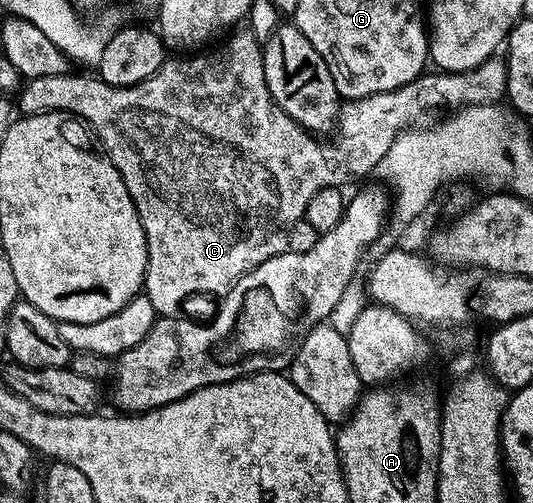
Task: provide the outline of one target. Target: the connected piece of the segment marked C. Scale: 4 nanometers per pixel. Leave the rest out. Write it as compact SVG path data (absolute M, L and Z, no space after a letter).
M251 29L240 30L233 30L219 44L221 47L217 51L205 50L203 53L192 53L187 57L165 58L163 65L153 75L146 77L146 81L142 81L138 85L111 87L109 83L102 81L95 74L75 75L75 73L69 73L58 77L38 77L37 79L27 80L18 91L18 98L20 97L18 107L19 110L21 107L21 112L24 115L37 115L43 111L64 111L68 115L75 115L77 119L87 124L91 134L98 140L104 154L118 169L118 173L138 209L138 217L142 221L142 229L146 233L148 260L146 261L146 273L144 274L142 291L143 294L150 297L150 302L153 303L157 316L160 317L179 316L181 314L180 302L183 299L190 298L191 295L200 295L205 291L208 295L216 295L215 297L223 296L224 292L230 290L236 284L236 280L242 278L247 271L253 271L258 265L262 265L262 261L288 250L288 230L290 225L294 225L294 221L304 218L306 205L310 205L310 197L314 197L314 193L318 193L318 189L326 189L327 187L343 188L344 183L352 183L355 179L362 178L363 175L369 174L371 176L375 172L377 165L382 161L382 157L386 157L390 145L394 145L394 141L401 131L415 128L417 126L415 123L422 122L427 115L437 114L436 116L439 116L444 113L439 113L439 111L444 111L447 107L450 109L449 112L455 113L462 107L500 103L508 94L508 65L503 58L493 57L487 59L482 61L482 65L478 65L469 71L441 71L436 69L433 70L433 75L431 73L422 74L414 81L410 81L393 91L374 93L370 97L362 97L361 99L347 100L341 106L339 118L336 120L334 130L336 140L333 143L324 143L328 141L321 141L311 131L300 127L275 103L274 97L271 96L270 89L266 85L266 74L263 72L261 40L256 38L256 34Z

